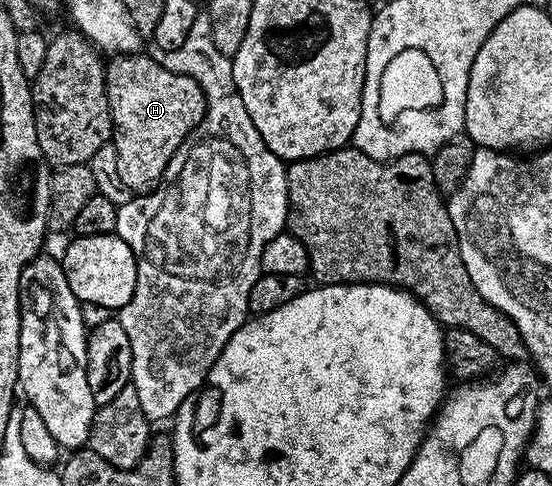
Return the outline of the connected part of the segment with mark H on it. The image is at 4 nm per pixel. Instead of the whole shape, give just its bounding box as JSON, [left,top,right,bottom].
[105,55,205,194]

